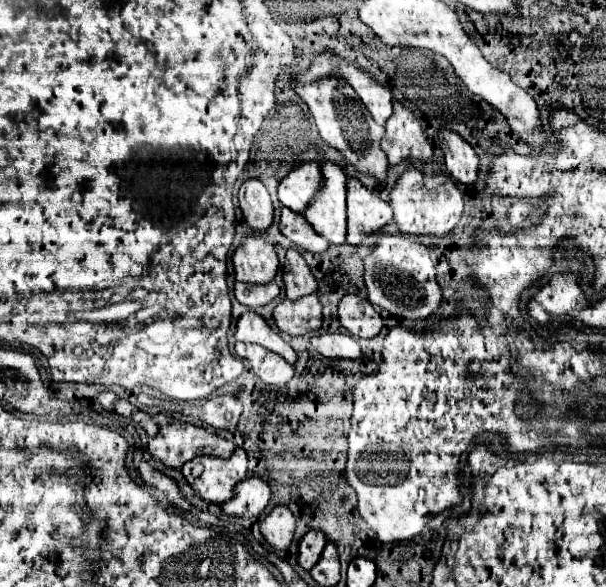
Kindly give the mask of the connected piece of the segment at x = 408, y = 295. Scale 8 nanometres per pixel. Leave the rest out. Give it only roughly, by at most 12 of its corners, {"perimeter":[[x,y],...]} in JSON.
{"perimeter":[[382,235],[364,257],[368,301],[428,317],[442,301],[426,245]]}

